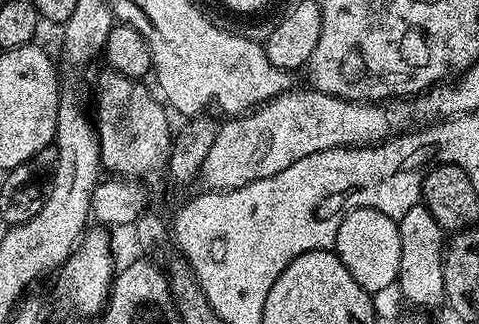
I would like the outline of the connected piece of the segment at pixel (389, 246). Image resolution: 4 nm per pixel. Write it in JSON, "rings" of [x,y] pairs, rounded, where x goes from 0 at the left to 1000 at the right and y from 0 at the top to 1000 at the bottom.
{"rings":[[[745,642],[722,657],[701,725],[697,778],[733,840],[749,886],[772,910],[814,892],[827,877],[833,806],[839,799],[839,762],[829,682],[781,642]]]}

